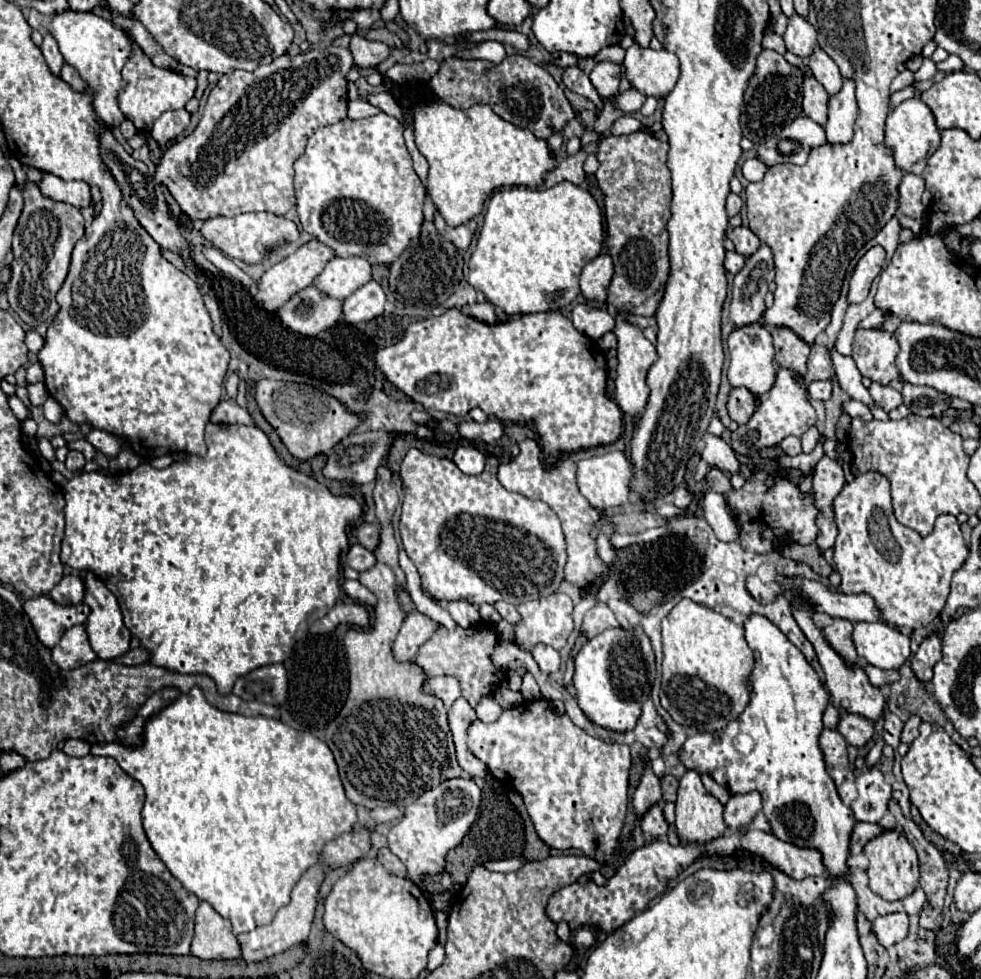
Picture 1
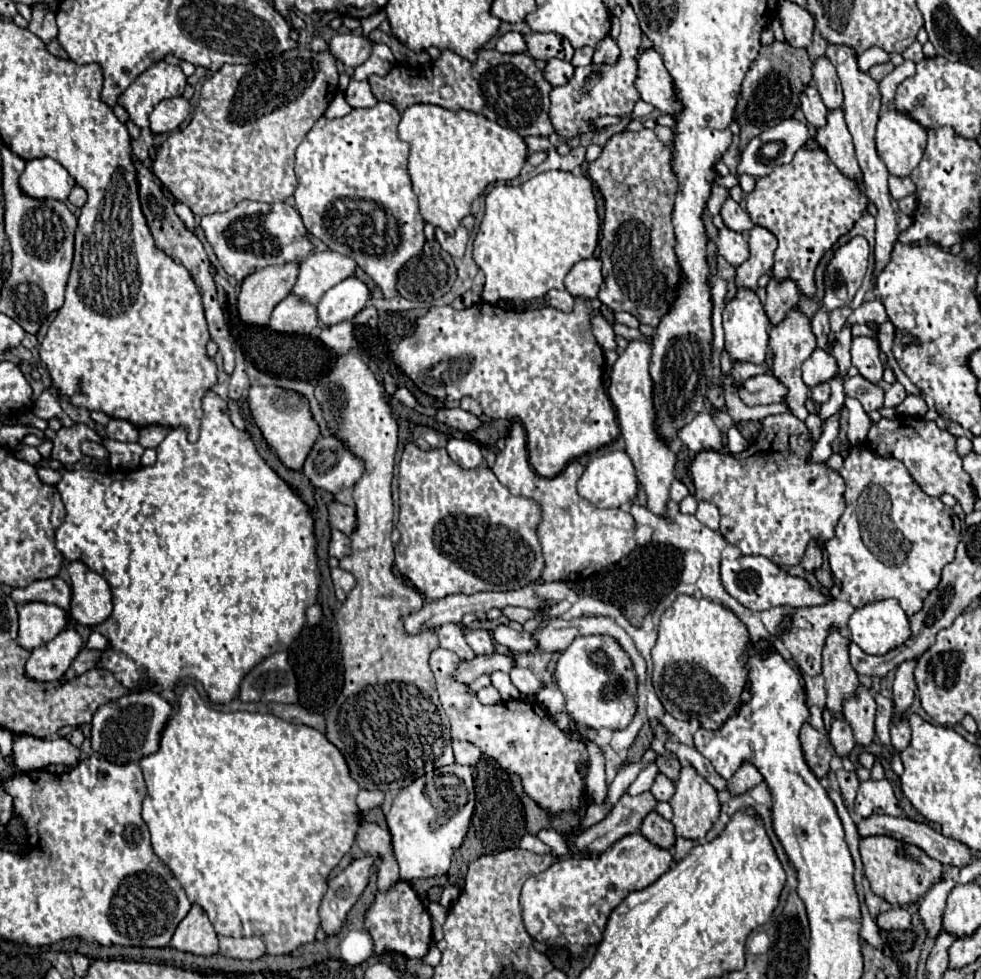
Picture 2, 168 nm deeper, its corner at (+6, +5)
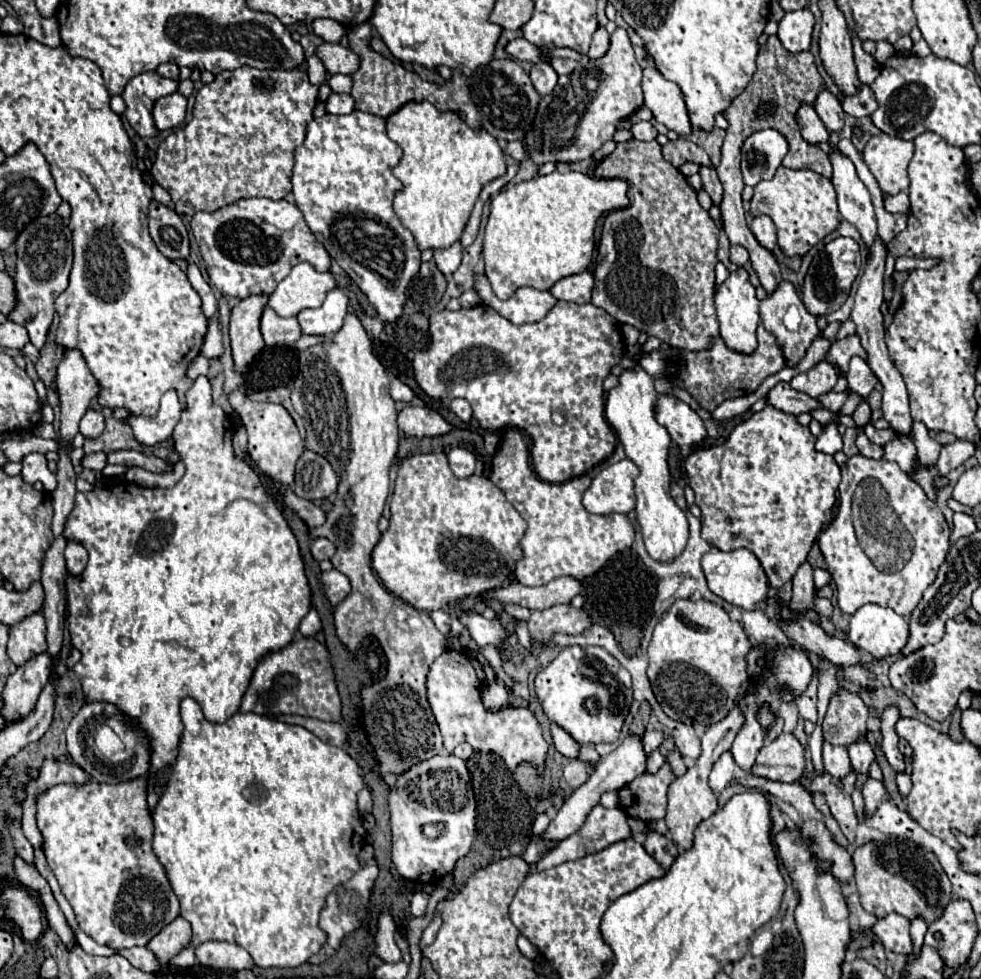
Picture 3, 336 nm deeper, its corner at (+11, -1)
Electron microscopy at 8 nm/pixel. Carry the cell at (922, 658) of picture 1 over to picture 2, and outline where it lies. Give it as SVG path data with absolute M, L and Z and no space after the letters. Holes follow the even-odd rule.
M909 660L897 668L895 682L893 682L893 712L895 712L893 722L899 722L913 702L913 692L917 688L913 678L913 666L915 660Z

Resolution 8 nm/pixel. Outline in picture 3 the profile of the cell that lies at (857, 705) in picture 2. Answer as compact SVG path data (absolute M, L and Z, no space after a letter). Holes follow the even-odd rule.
M856 740L856 744L848 746L848 754L852 760L852 770L868 774L868 766L874 762L874 750L870 748L868 740Z

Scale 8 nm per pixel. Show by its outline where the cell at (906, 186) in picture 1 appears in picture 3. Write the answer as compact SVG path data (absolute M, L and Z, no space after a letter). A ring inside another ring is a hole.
M898 192L898 194L884 194L884 206L888 212L908 212L910 210L910 198L906 192Z

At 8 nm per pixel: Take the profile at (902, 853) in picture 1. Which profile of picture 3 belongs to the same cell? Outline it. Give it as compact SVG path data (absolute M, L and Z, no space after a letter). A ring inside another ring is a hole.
M880 840L858 846L852 854L854 882L860 892L864 910L876 918L884 918L890 912L902 914L908 920L922 916L928 922L936 920L952 898L948 876L940 868L940 862L932 852L922 850L912 840Z

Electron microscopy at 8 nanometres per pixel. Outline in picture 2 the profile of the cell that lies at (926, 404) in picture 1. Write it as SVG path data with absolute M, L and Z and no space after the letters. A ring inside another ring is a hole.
M895 382L893 386L891 386L891 390L887 390L885 392L885 408L891 408L891 406L899 406L901 402L905 400L905 388L899 384L899 382Z

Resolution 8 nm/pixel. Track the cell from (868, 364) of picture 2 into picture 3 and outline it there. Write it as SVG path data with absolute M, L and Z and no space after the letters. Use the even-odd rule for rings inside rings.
M854 356L854 358L850 360L850 368L848 368L846 380L848 380L850 390L856 392L856 394L860 394L862 398L868 398L870 392L874 390L876 382L878 382L878 378L876 378L874 372L870 370L868 362L866 362L864 358L860 358L860 356Z

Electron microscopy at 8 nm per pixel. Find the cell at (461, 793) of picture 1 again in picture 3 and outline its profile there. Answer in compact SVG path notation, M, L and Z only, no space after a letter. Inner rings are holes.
M450 754L450 756L434 756L430 760L424 760L424 762L416 764L414 768L410 768L402 776L398 776L396 786L390 790L390 804L388 806L390 806L390 828L392 828L392 862L394 862L394 866L396 866L396 870L398 870L398 874L402 878L432 884L432 882L440 880L442 876L450 874L454 864L456 864L456 860L462 858L464 854L468 854L472 838L474 838L474 828L476 828L476 800L474 800L474 792L472 792L472 784L470 784L470 774L468 774L468 768L466 768L464 760L460 760L460 758Z

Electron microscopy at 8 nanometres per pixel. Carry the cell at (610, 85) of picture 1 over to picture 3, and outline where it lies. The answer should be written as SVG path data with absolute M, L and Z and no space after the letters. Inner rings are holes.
M600 26L596 32L594 32L594 38L592 38L592 46L590 46L590 52L588 52L588 58L590 60L596 60L596 58L602 58L610 48L610 34L606 32L604 26Z

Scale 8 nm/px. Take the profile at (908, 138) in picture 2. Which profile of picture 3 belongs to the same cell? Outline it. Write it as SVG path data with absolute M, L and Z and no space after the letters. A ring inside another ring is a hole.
M884 132L872 136L862 150L862 158L884 194L898 194L908 190L908 162L912 160L914 144Z

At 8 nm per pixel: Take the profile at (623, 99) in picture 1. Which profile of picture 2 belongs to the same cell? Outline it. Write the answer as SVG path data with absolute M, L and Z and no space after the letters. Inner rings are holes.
M631 6L623 8L619 20L621 20L621 34L617 38L621 50L619 60L615 64L591 63L587 67L576 67L573 78L565 86L557 86L551 90L549 118L555 132L565 140L571 140L587 132L597 132L599 128L593 124L593 120L597 120L599 116L629 116L633 112L635 102L639 100L635 80L637 80L637 56L641 46L641 28Z

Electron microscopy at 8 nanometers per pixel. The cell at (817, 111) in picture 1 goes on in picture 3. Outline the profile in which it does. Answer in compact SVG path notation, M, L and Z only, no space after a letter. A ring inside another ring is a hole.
M802 104L798 114L796 114L796 120L798 120L798 126L800 126L800 132L802 132L802 138L810 144L820 144L820 142L828 142L828 130L826 126L822 124L822 120L818 118L816 110L812 104Z

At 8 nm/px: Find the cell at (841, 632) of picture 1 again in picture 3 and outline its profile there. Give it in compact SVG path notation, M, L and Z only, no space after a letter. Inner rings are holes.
M838 688L830 698L826 718L822 722L824 738L832 744L848 746L866 732L868 706L858 694L846 688Z

